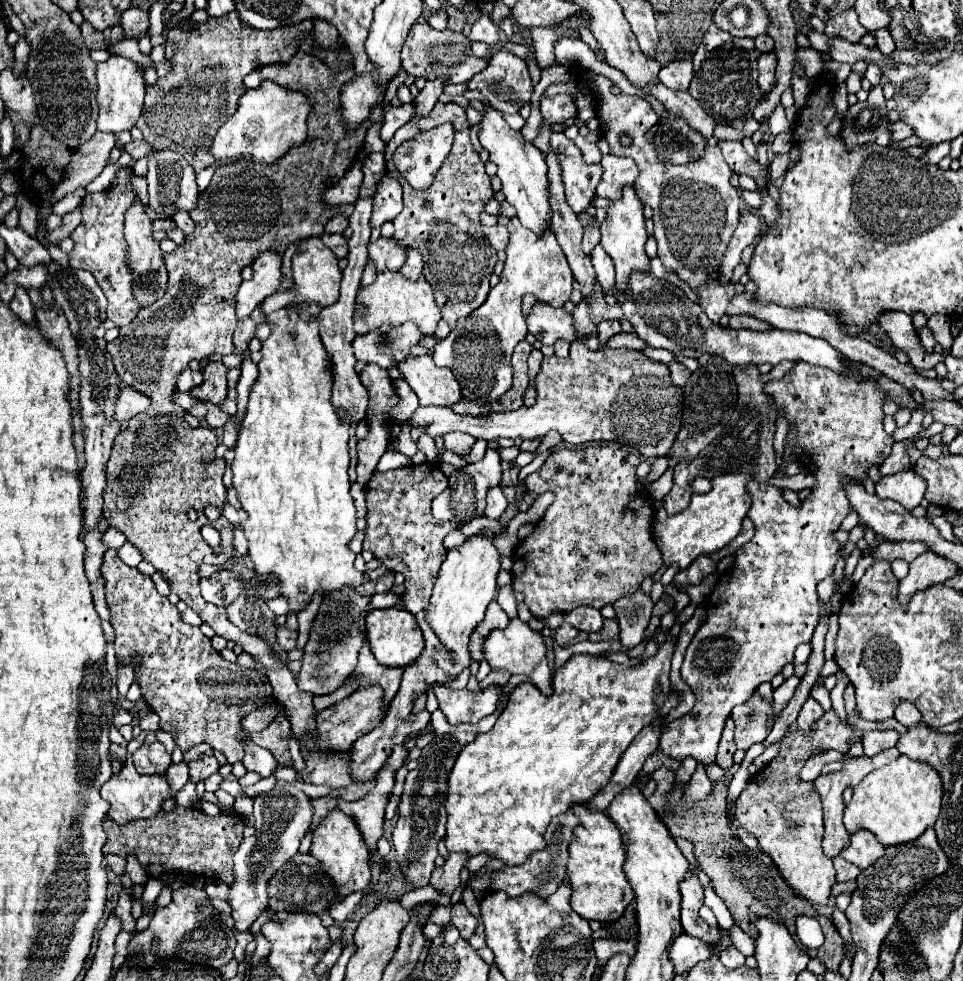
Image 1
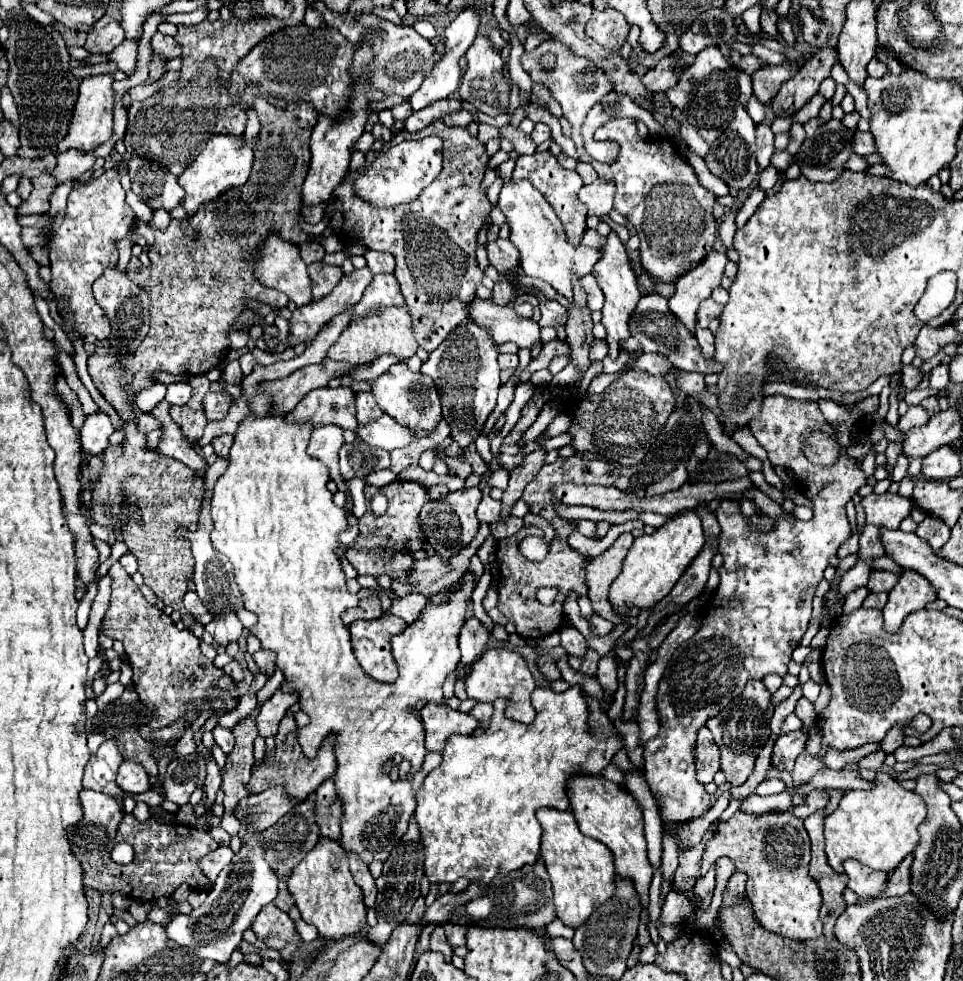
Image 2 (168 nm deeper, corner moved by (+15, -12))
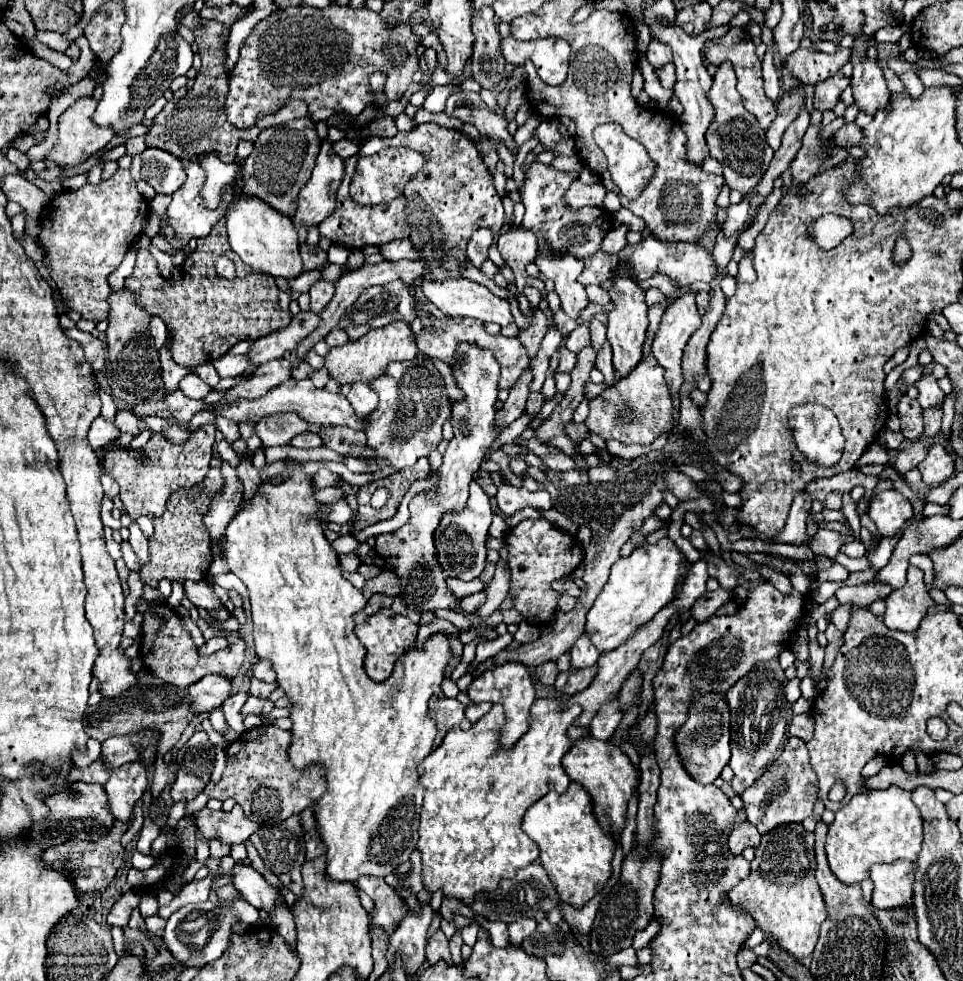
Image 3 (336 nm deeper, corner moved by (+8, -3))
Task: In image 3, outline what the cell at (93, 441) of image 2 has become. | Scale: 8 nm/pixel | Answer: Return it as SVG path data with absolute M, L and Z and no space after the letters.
M97 417L91 427L89 427L89 445L99 451L101 447L105 447L107 443L115 441L117 439L117 427L107 421L105 417Z

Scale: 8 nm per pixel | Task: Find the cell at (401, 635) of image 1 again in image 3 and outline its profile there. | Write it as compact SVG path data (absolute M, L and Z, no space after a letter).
M391 609L379 611L379 615L373 615L365 625L357 625L357 637L363 643L363 647L367 649L365 673L369 675L369 679L373 679L373 681L385 681L385 679L391 677L393 667L395 667L395 661L405 651L409 651L415 645L417 629L419 629L417 623L413 623L405 615L393 613Z

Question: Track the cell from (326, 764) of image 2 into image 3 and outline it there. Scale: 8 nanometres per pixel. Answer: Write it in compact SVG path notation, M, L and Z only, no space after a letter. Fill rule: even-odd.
M259 725L247 729L237 741L233 741L225 749L227 767L217 783L207 783L205 793L213 799L225 801L235 799L245 817L259 823L271 825L279 823L291 815L301 813L305 807L319 801L325 791L325 771L319 765L309 767L307 771L295 771L287 763L287 747L291 741L291 733L279 729L277 725ZM275 799L275 801L269 801Z

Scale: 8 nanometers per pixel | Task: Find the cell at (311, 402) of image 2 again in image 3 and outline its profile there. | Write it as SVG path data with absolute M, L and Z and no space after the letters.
M295 413L267 415L255 425L255 433L259 435L263 447L287 445L295 435L305 433L307 429L309 429L309 423L299 419Z

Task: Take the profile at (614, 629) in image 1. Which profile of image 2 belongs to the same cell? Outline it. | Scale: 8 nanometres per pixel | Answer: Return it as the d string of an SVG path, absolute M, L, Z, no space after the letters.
M588 648L586 656L584 658L576 658L576 656L568 656L568 662L574 670L582 672L582 674L590 674L594 676L596 674L596 666L598 666L598 660L600 660L600 654L592 648Z

